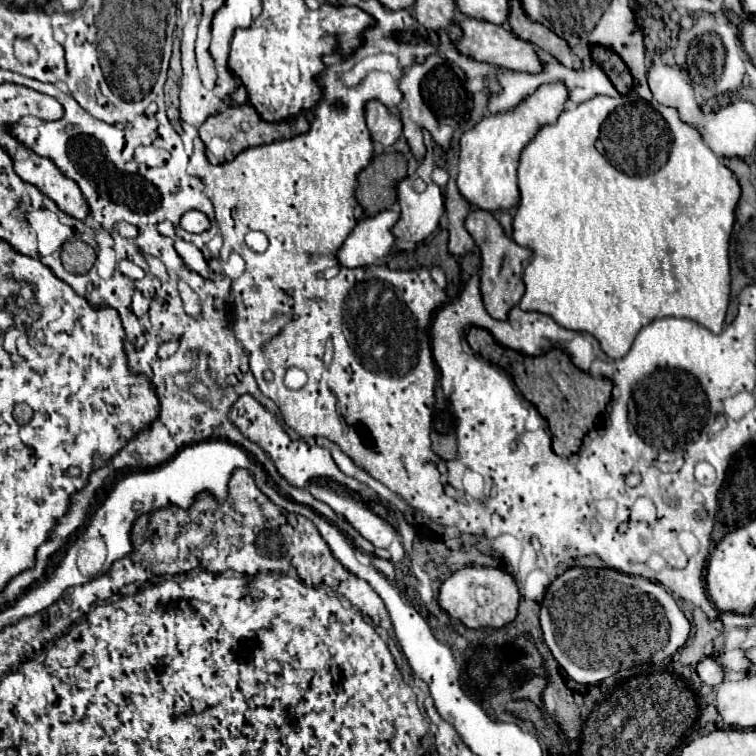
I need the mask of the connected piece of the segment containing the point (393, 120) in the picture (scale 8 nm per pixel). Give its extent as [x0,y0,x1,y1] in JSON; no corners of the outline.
[365,101,403,147]

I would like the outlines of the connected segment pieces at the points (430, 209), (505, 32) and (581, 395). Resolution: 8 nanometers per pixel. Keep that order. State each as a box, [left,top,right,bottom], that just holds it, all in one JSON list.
[[393,131,443,243],[457,19,543,73],[469,335,613,457]]

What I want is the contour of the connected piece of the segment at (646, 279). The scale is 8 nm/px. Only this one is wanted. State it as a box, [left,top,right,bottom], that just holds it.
[513,95,741,359]

